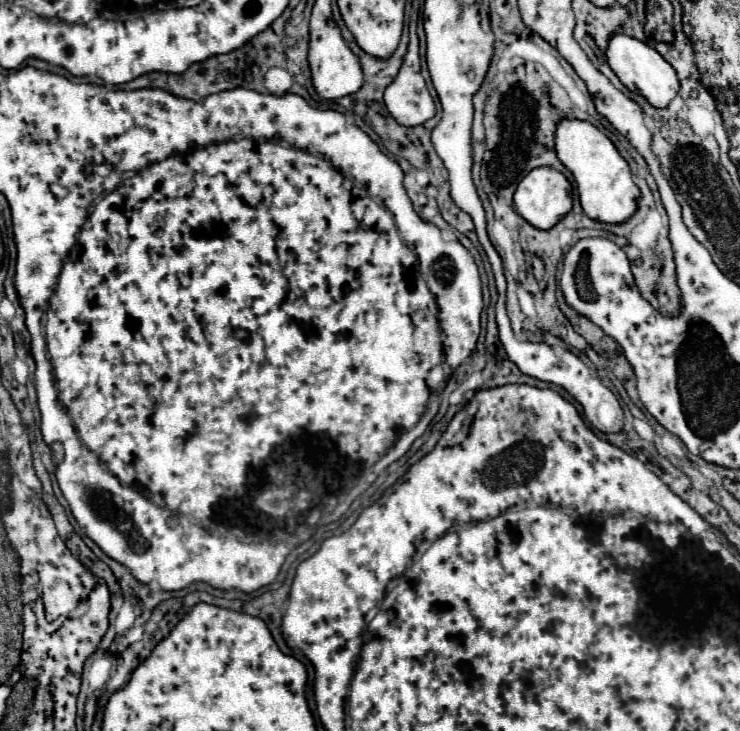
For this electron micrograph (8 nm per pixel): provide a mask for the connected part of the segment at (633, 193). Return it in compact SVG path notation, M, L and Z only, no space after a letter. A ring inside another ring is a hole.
M562 120L556 130L556 152L578 184L580 204L588 218L604 224L622 224L638 210L640 188L632 180L630 166L596 126L582 120Z

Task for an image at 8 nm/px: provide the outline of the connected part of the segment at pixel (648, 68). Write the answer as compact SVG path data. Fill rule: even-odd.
M614 34L608 44L608 64L614 70L614 74L620 78L620 82L640 96L644 96L654 108L668 108L674 96L680 90L680 82L676 76L676 70L648 44L634 40L624 34Z

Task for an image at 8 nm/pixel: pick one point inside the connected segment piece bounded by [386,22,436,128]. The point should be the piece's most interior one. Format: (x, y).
(407, 98)

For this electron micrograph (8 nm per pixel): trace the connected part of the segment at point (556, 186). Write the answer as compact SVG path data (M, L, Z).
M546 166L544 168L534 168L518 184L518 188L514 192L514 208L534 228L550 230L560 218L564 218L572 210L572 196L570 196L570 192L572 192L572 186L570 186L568 178L562 172L558 172L554 168L546 168Z

